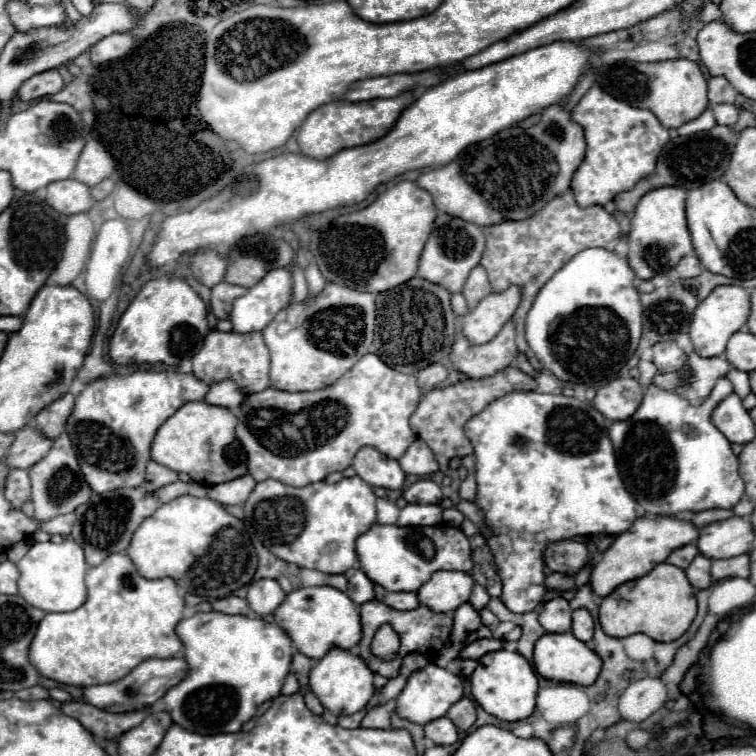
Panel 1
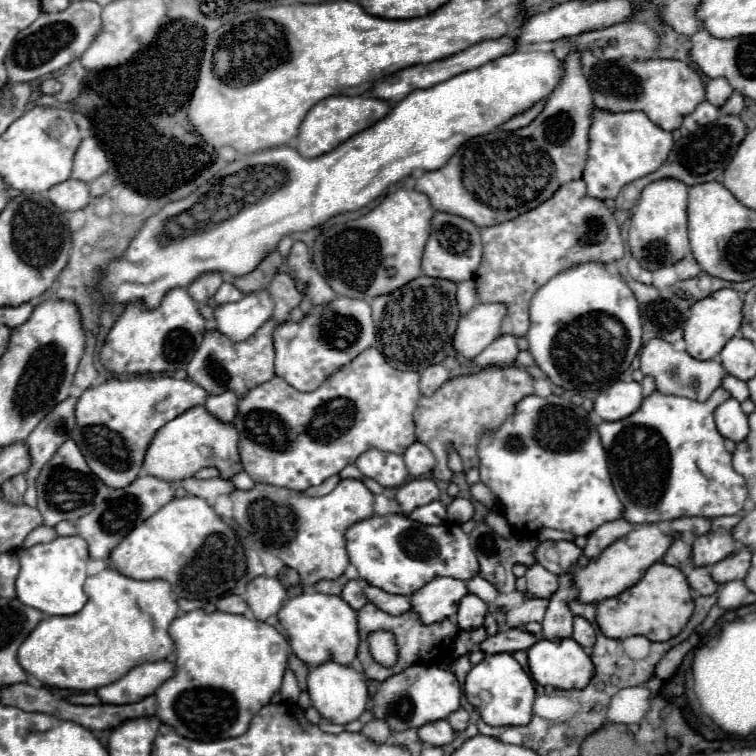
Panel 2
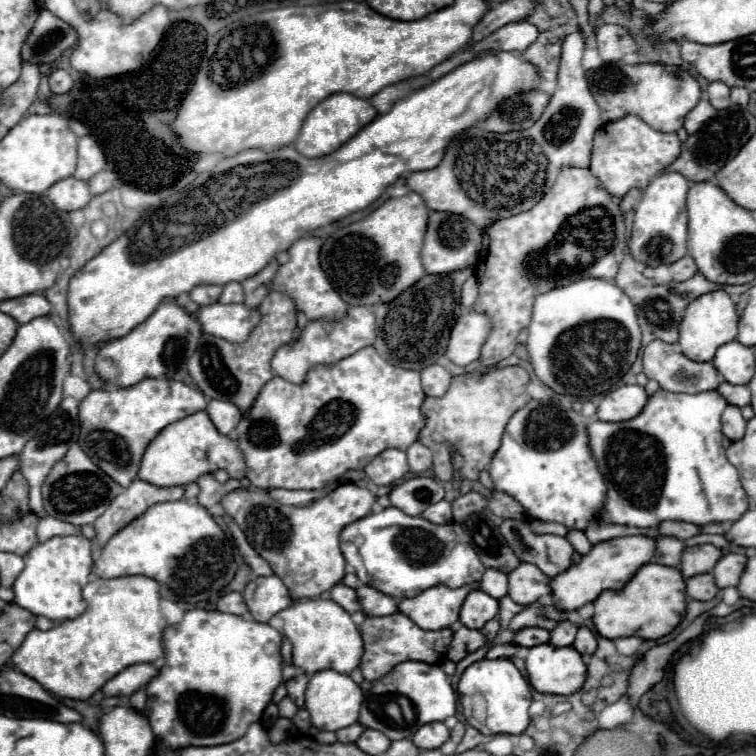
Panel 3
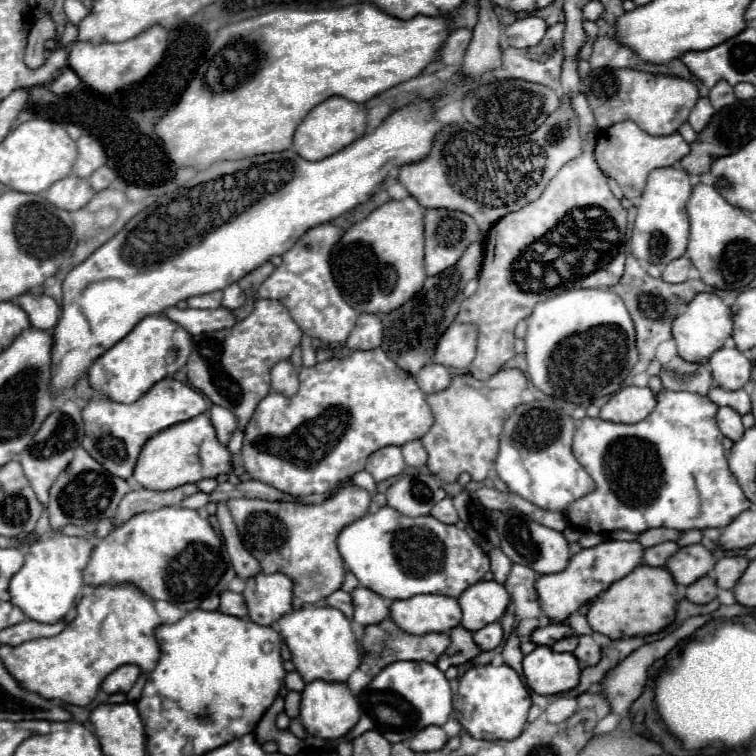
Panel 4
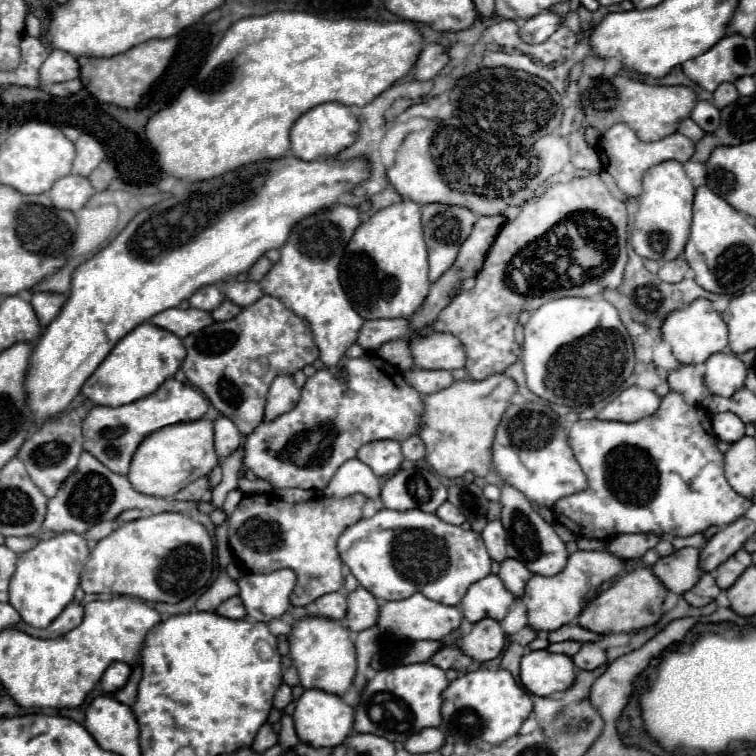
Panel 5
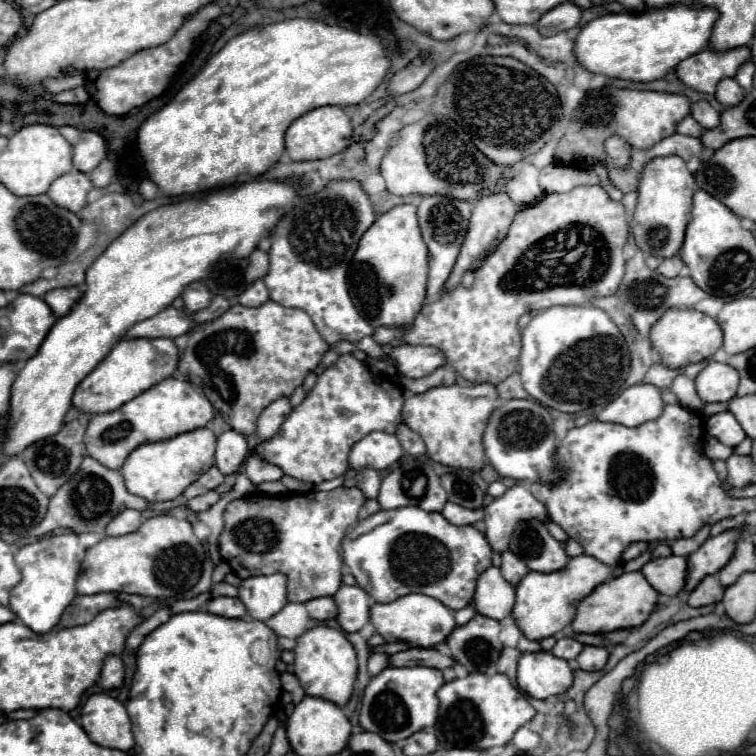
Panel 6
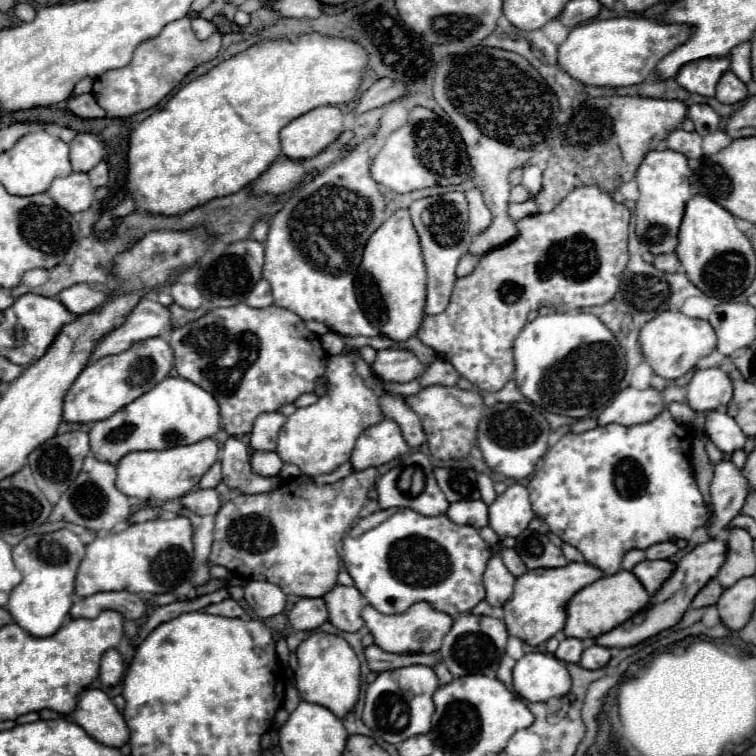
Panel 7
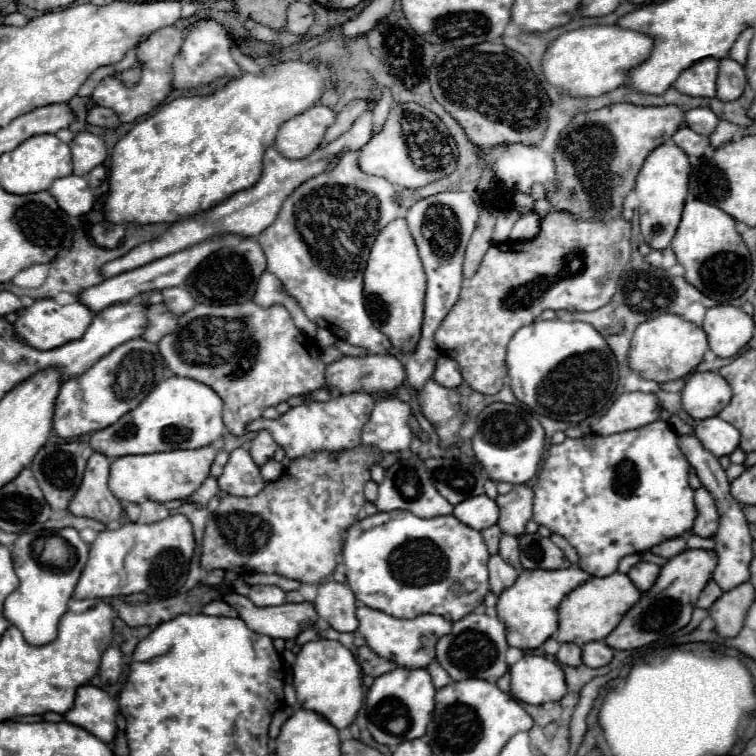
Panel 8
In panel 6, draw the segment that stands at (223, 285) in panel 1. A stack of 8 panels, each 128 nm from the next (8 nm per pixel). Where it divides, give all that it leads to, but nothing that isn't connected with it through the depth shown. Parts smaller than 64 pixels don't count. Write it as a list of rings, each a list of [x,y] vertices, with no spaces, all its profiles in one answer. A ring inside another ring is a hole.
[[[256,280],[254,284],[250,284],[240,296],[238,296],[238,302],[242,306],[260,306],[268,300],[268,288],[264,286],[262,280]]]

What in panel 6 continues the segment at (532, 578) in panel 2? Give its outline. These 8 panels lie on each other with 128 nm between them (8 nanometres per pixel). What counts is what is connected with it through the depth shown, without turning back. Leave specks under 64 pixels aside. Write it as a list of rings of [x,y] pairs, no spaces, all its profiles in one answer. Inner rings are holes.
[[[506,550],[502,554],[502,566],[500,566],[500,572],[504,576],[506,582],[510,582],[512,586],[516,586],[526,574],[528,574],[528,568],[522,560],[518,560],[510,550]]]

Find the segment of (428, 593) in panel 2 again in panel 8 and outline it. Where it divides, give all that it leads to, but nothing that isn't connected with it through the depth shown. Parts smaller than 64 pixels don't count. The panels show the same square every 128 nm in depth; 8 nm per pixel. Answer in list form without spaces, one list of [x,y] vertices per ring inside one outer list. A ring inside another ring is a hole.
[[[360,606],[356,610],[356,616],[360,620],[358,630],[364,634],[366,644],[382,658],[396,662],[402,668],[424,668],[430,664],[430,660],[436,656],[432,654],[432,636],[434,636],[434,646],[436,642],[446,636],[452,628],[452,624],[448,620],[444,620],[442,616],[434,616],[434,614],[420,614],[412,620],[400,620],[400,618],[392,618],[384,612],[378,612],[374,608],[368,606]]]

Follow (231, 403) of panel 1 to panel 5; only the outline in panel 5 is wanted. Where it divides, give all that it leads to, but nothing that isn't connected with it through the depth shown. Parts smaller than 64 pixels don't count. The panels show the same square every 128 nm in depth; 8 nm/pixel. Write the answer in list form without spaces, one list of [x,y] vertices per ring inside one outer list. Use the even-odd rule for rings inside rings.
[[[220,416],[214,420],[214,444],[216,444],[216,454],[220,458],[228,456],[242,444],[242,434],[234,426],[234,422],[226,416]]]

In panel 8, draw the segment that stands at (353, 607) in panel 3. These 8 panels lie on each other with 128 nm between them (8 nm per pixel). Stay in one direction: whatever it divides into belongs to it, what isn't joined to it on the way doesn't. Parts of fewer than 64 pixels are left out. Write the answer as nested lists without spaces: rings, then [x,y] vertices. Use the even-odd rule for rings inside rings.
[[[236,592],[222,594],[220,600],[236,608],[240,618],[246,622],[250,630],[258,634],[266,634],[270,638],[294,640],[302,630],[318,624],[318,614],[312,602],[258,608],[246,596],[240,596]]]

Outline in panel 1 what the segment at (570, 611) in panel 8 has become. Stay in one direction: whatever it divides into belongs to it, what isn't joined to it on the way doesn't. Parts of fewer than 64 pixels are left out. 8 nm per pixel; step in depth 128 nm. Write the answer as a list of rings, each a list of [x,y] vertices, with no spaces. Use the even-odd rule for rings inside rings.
[[[668,562],[658,564],[642,578],[630,580],[614,588],[600,604],[600,624],[608,636],[624,638],[636,632],[650,636],[656,642],[672,642],[680,638],[696,616],[696,596],[682,568]]]

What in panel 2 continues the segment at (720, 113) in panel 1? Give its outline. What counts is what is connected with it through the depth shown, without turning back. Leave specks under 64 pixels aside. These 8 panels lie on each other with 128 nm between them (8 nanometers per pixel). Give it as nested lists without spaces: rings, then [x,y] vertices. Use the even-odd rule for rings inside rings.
[[[734,94],[730,96],[730,100],[720,108],[722,114],[740,114],[744,108],[744,98],[740,94]]]

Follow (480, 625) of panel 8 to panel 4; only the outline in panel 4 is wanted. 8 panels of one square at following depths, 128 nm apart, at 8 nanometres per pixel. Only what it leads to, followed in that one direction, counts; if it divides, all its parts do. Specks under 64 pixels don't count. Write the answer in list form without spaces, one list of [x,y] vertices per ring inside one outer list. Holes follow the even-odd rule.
[[[492,622],[484,628],[480,628],[478,632],[474,632],[474,642],[482,650],[494,650],[502,642],[502,626],[498,622]]]

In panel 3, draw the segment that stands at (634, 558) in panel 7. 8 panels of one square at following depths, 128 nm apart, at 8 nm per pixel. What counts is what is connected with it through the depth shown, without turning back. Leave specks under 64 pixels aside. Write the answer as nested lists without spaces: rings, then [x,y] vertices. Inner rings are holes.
[[[666,520],[666,522],[660,524],[660,534],[662,536],[674,536],[678,540],[686,540],[690,536],[700,534],[700,526],[690,524],[690,522],[670,522],[670,520]]]

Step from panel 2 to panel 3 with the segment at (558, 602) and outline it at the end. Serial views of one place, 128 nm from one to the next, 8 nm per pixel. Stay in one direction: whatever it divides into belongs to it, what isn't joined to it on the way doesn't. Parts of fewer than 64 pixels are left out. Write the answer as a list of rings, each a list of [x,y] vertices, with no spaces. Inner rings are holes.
[[[560,620],[556,622],[556,626],[550,630],[550,644],[556,646],[556,648],[562,648],[562,646],[570,646],[576,638],[576,626],[568,620]]]

